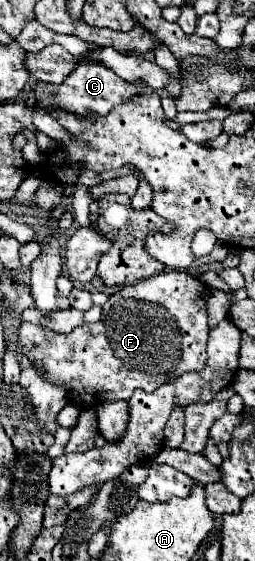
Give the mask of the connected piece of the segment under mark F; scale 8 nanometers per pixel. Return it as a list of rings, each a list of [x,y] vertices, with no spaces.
[[[162,272],[112,294],[102,306],[102,318],[94,324],[82,324],[64,336],[32,322],[22,322],[18,342],[30,362],[44,372],[46,380],[68,388],[70,400],[74,400],[76,406],[94,408],[94,402],[128,400],[136,388],[154,392],[158,386],[182,376],[184,372],[202,370],[206,366],[206,340],[210,330],[206,304],[210,294],[212,290],[188,272]]]

